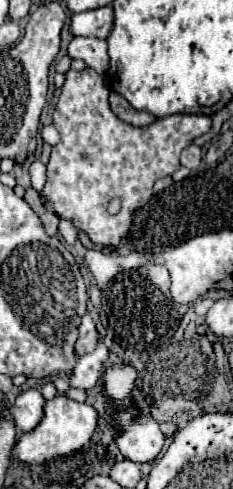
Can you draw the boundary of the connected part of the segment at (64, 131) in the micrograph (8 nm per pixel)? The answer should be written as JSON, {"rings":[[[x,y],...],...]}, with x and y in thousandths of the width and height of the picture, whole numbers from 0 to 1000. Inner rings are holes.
{"rings":[[[296,141],[279,149],[279,174],[262,182],[236,231],[227,231],[227,256],[253,268],[262,284],[245,297],[227,297],[219,325],[202,333],[202,374],[185,387],[193,407],[219,415],[219,431],[236,431],[253,444],[279,444],[313,452],[313,460],[382,481],[399,497],[425,501],[485,501],[511,505],[528,481],[562,464],[562,440],[579,427],[614,423],[648,399],[657,399],[657,374],[682,362],[742,358],[777,333],[768,317],[777,309],[854,276],[888,272],[906,260],[897,235],[734,235],[674,243],[648,252],[648,260],[562,260],[554,252],[528,252],[494,231],[468,223],[459,207],[468,182],[451,174],[451,162],[373,141],[356,149]],[[511,403],[519,407],[519,431],[502,440],[459,436],[459,415]]]}

